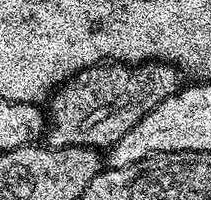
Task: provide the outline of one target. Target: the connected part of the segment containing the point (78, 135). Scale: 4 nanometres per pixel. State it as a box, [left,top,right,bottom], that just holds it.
[45,61,181,150]

